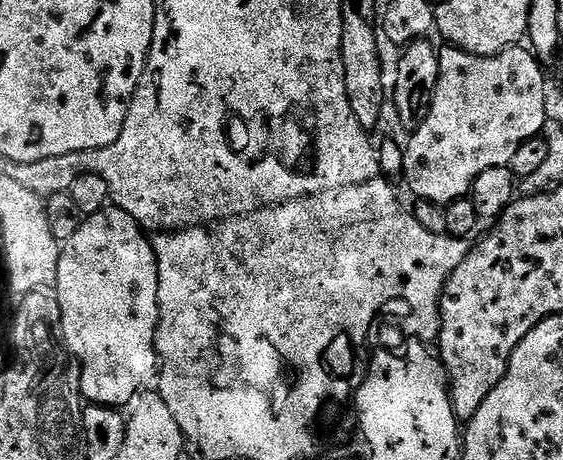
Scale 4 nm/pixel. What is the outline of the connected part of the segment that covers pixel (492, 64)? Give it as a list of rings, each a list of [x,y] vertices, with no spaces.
[[[452,46],[440,49],[439,82],[429,113],[404,145],[403,181],[418,201],[448,206],[468,197],[483,170],[512,165],[515,150],[544,133],[547,115],[541,68],[542,61],[525,46],[508,48],[497,56],[476,56]]]

